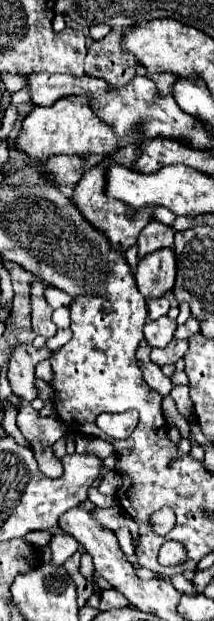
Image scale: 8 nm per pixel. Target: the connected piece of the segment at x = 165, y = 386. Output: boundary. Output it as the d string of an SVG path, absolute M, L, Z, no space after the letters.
M141 341L135 357L137 357L139 369L143 371L143 379L145 379L145 383L147 383L151 389L155 389L159 395L169 395L171 389L173 389L173 383L171 383L171 379L167 379L167 377L163 375L163 371L161 371L159 367L155 367L155 365L151 363L149 353L151 353L149 343L147 343L147 341Z

